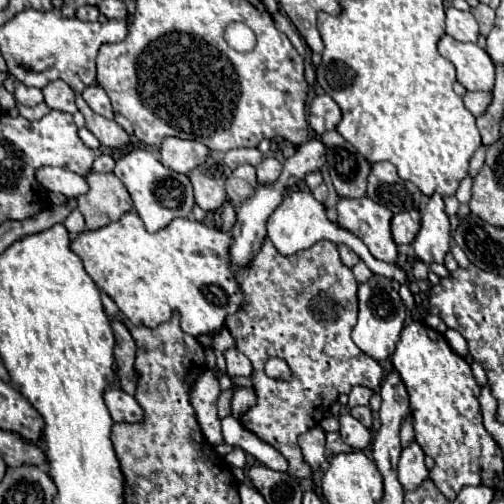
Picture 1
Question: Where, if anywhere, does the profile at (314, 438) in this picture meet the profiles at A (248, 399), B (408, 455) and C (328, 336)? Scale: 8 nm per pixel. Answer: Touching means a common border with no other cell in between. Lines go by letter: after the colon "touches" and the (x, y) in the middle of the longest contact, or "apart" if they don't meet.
A: apart
B: apart
C: touches (300, 448)

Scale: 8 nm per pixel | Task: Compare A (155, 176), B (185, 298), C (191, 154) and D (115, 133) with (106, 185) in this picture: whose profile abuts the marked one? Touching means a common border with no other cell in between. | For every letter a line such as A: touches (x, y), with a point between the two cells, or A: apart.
A: touches (125, 188)
B: touches (110, 222)
C: apart
D: apart

